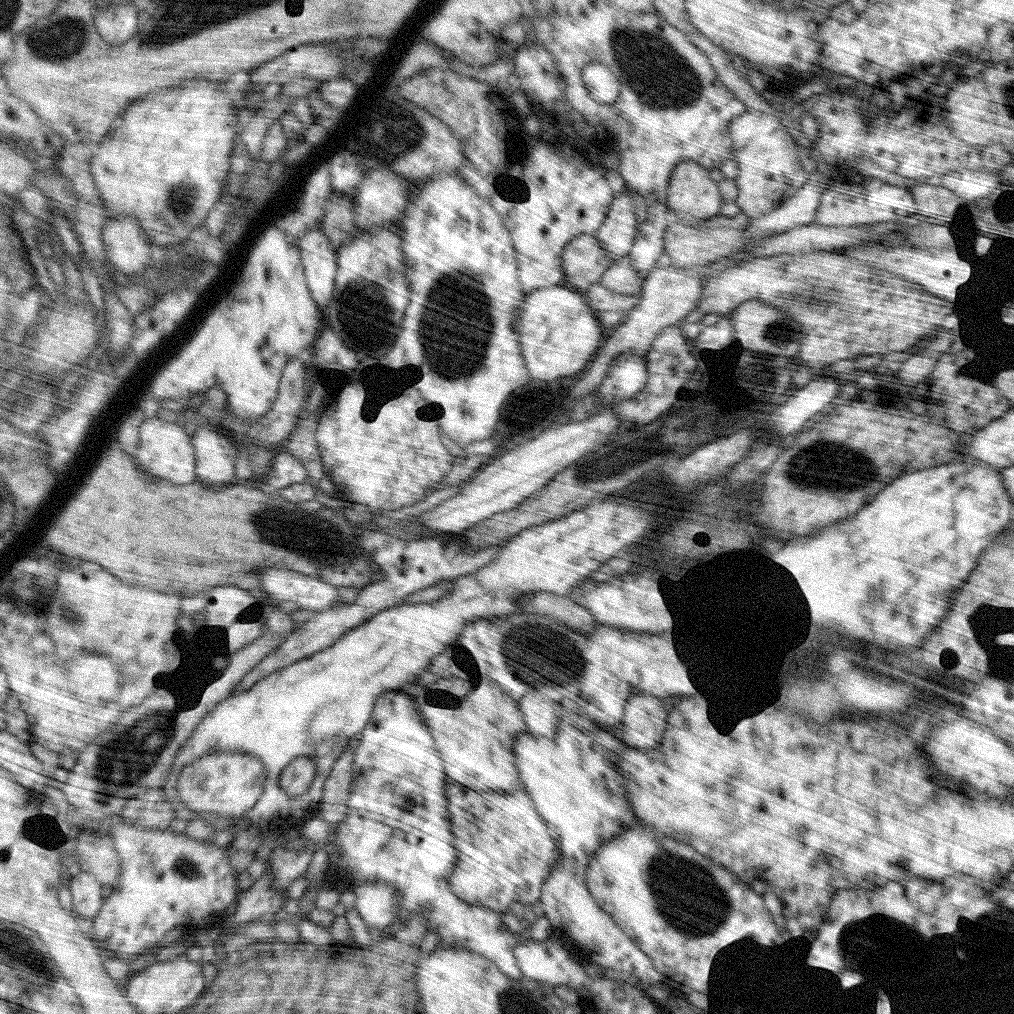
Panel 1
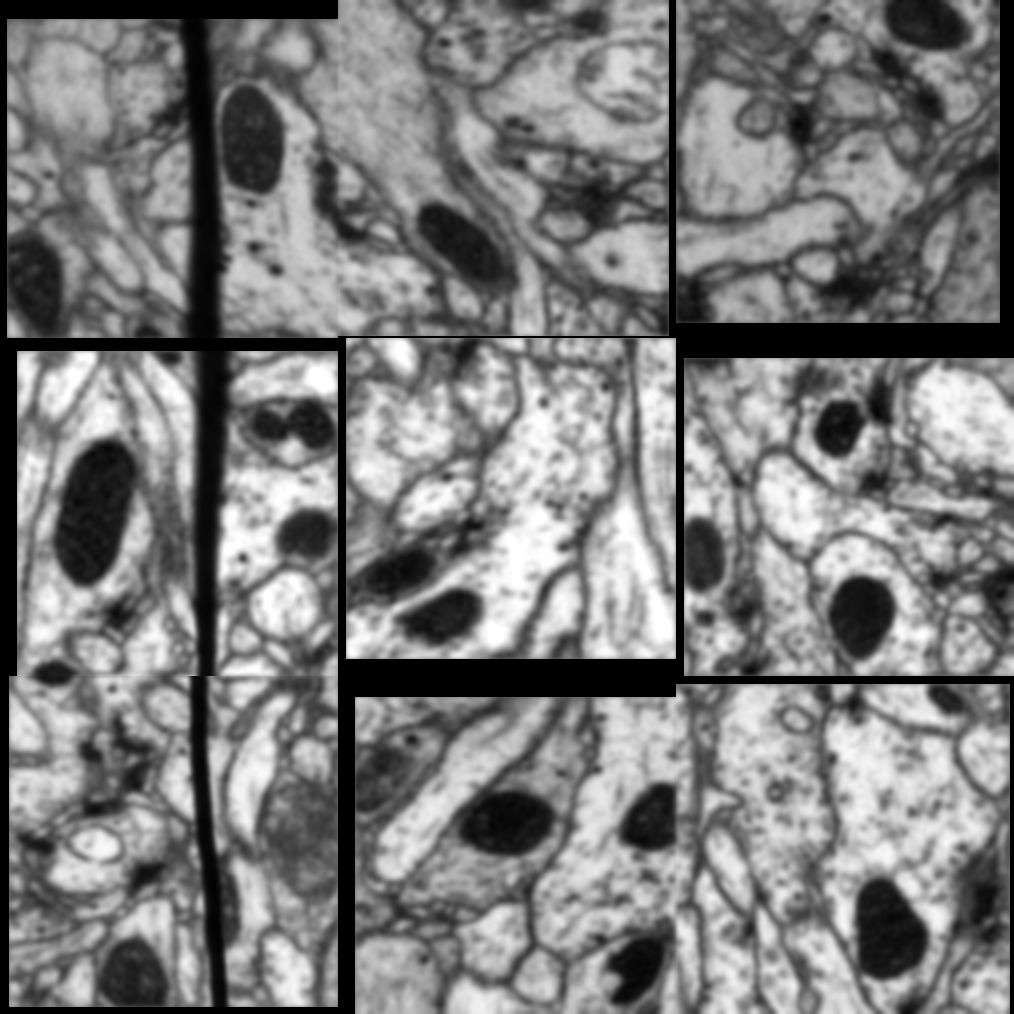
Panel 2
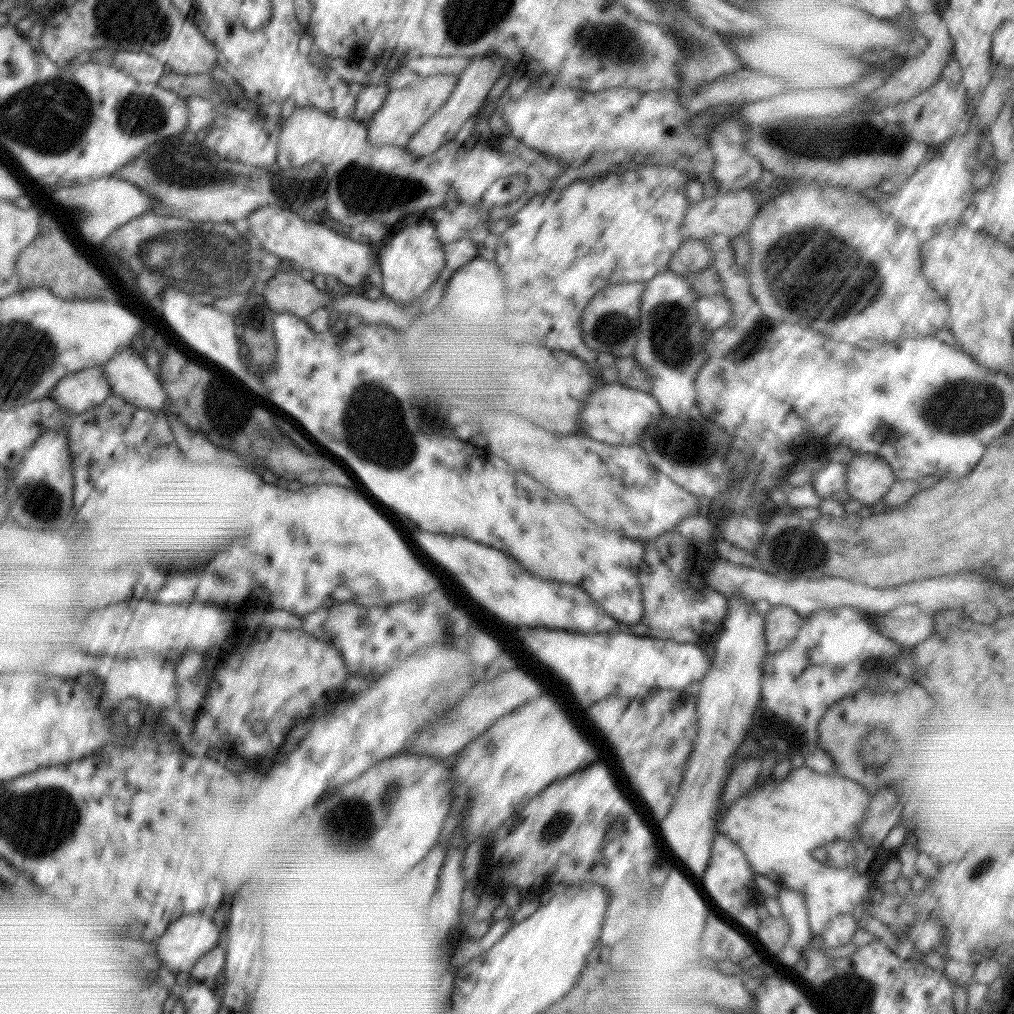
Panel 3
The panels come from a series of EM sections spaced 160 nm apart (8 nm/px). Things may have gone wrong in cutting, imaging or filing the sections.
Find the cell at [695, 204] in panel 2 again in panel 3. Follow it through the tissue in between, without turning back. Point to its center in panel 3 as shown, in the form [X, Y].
[775, 823]

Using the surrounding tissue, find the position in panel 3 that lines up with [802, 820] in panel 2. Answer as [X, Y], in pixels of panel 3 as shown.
[138, 737]

